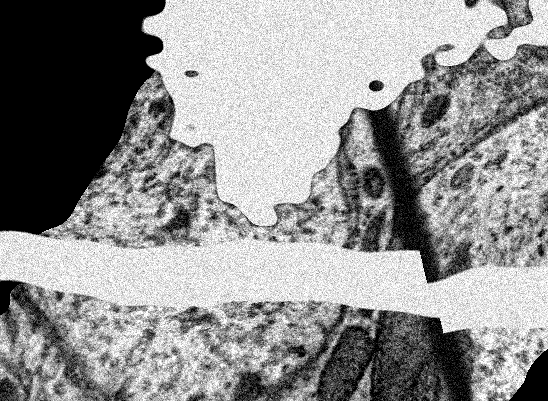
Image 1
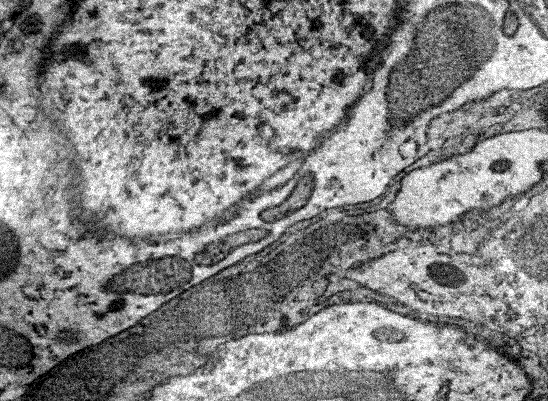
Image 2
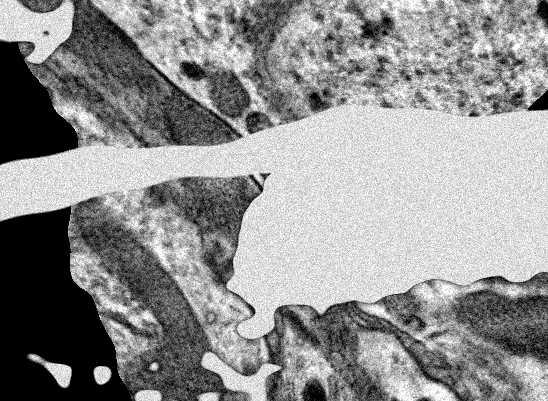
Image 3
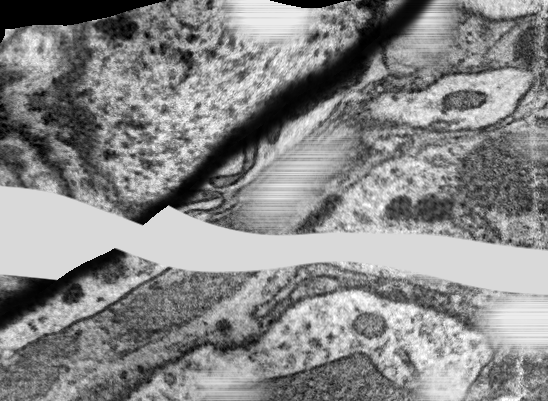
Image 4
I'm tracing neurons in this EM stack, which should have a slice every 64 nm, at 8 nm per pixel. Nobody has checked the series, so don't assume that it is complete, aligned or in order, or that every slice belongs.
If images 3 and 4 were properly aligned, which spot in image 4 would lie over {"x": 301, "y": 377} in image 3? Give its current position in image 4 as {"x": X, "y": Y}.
{"x": 374, "y": 224}

